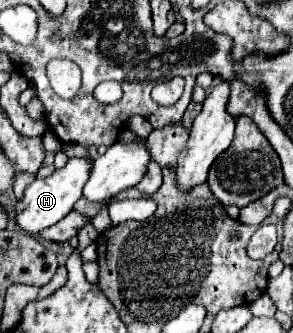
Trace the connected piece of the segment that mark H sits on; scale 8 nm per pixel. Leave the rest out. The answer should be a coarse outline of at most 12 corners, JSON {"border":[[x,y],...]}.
{"border":[[94,159],[34,179],[16,207],[28,233],[58,223],[80,199]]}

